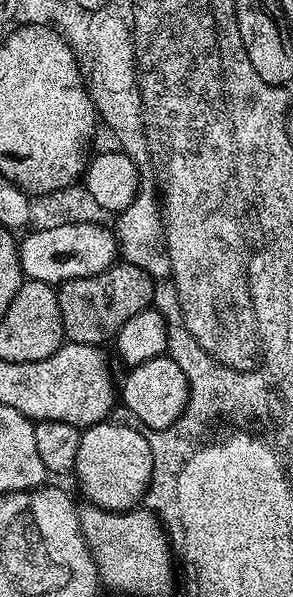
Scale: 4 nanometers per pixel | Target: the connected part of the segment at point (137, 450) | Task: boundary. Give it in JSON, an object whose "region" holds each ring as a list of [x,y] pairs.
{"region":[[[105,421],[83,428],[74,476],[76,475],[77,481],[80,482],[80,491],[87,502],[96,503],[107,511],[130,511],[143,500],[144,493],[148,489],[148,482],[152,476],[152,454],[143,430],[135,426],[127,427],[124,423],[112,422]]]}

